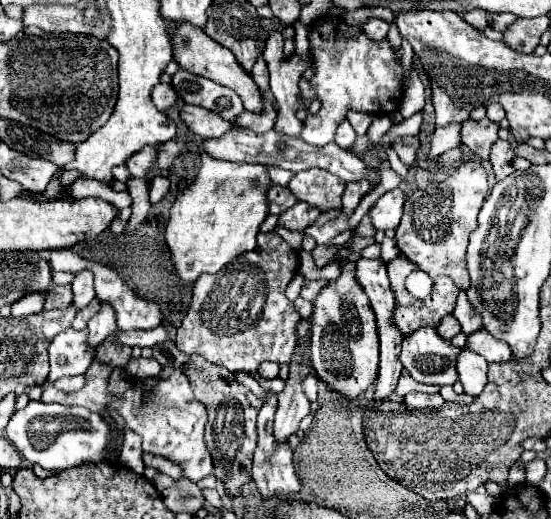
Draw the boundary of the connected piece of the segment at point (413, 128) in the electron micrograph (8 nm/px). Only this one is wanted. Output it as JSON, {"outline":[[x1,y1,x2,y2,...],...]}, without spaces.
{"outline":[[420,111,412,117,404,119,402,123,393,125,391,129,384,135,383,145,376,146,379,150,383,150,384,146,389,146,395,137,403,137,407,135,417,136,421,131,424,112]]}

